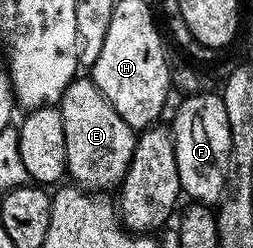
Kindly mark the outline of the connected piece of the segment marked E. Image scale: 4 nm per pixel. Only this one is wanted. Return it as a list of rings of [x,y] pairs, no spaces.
[[[77,76],[70,83],[58,109],[62,116],[62,129],[66,131],[67,177],[89,192],[115,191],[132,163],[137,131],[126,124],[118,112],[114,112],[114,104],[102,96],[88,76]]]

